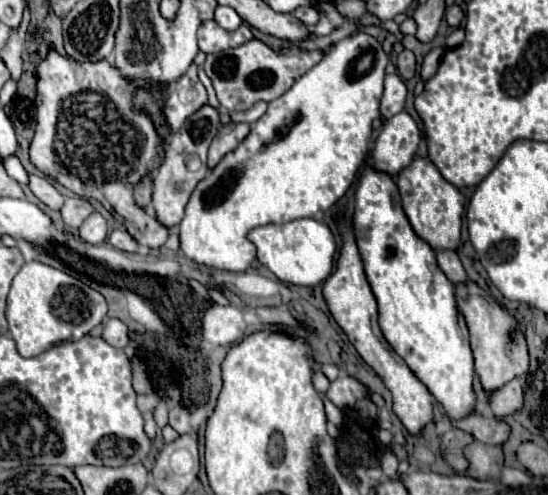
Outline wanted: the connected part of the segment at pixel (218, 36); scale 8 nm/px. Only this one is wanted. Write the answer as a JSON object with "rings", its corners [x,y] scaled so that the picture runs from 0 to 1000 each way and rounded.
{"rings":[[[381,40],[381,44],[370,44],[363,53],[359,77],[363,77],[363,97],[374,109],[385,109],[385,105],[432,97],[436,89],[447,89],[451,81],[462,81],[462,69],[447,48],[429,65],[411,65],[407,57],[396,53],[396,44]]]}

